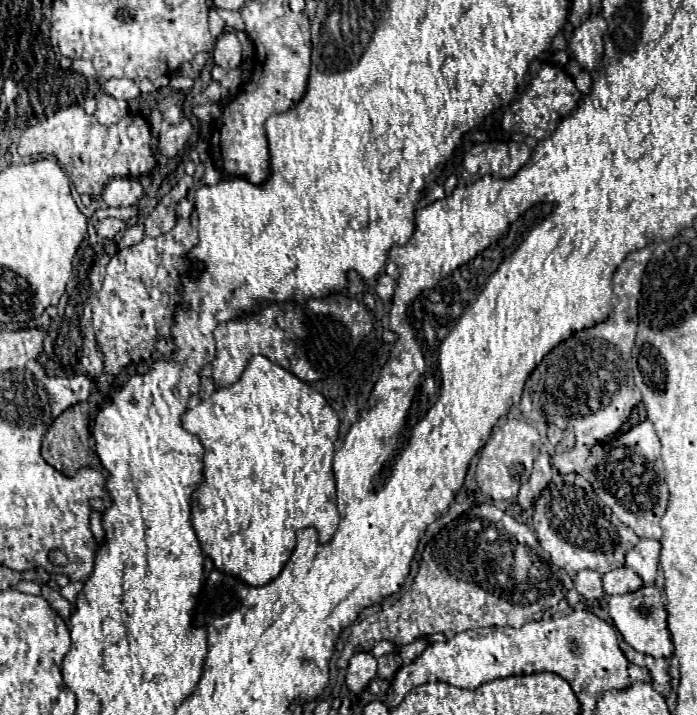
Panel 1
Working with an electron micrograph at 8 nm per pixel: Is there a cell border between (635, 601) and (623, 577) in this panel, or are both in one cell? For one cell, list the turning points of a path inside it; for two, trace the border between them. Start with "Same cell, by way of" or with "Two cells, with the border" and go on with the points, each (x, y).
Two cells, with the border (608, 597), (612, 597), (613, 595), (624, 595), (630, 592), (635, 592), (637, 589), (640, 589), (644, 585)

